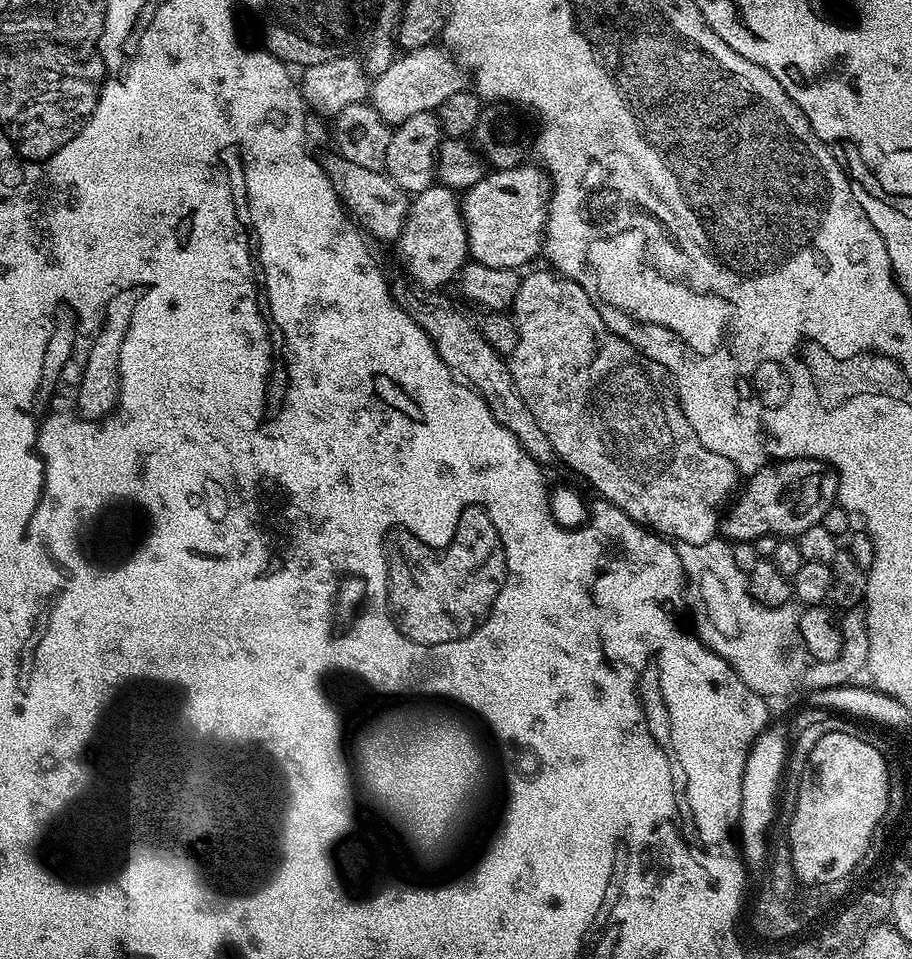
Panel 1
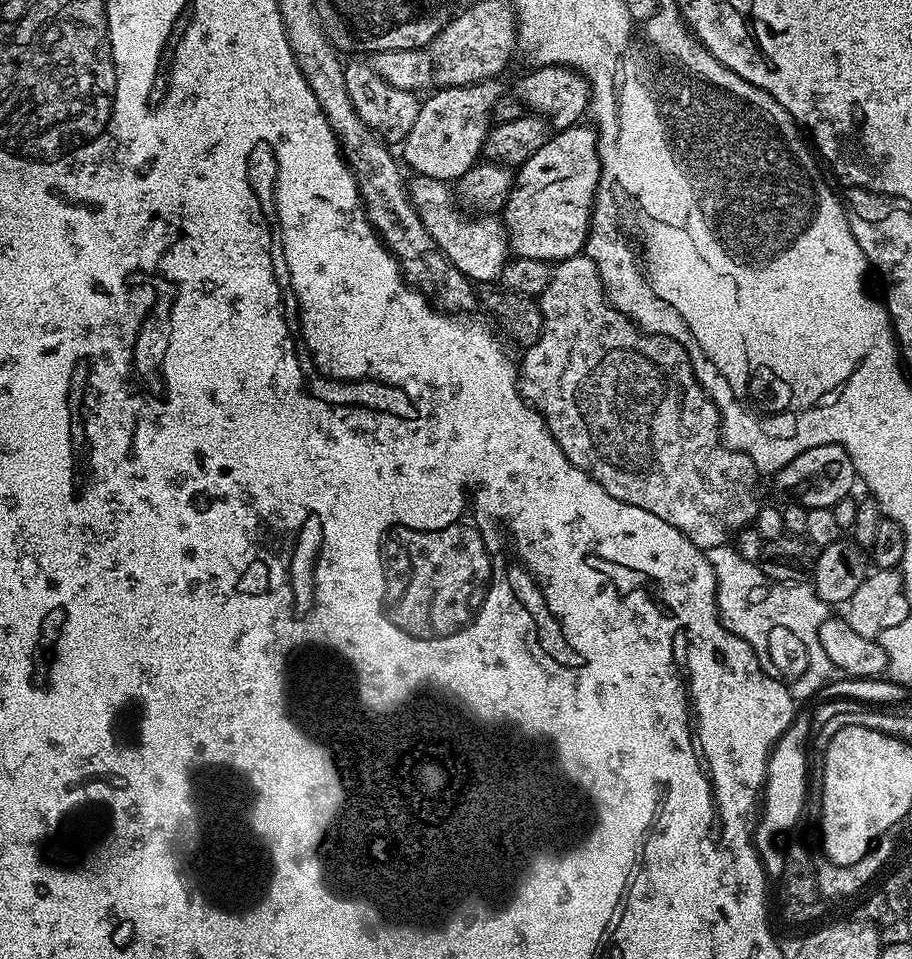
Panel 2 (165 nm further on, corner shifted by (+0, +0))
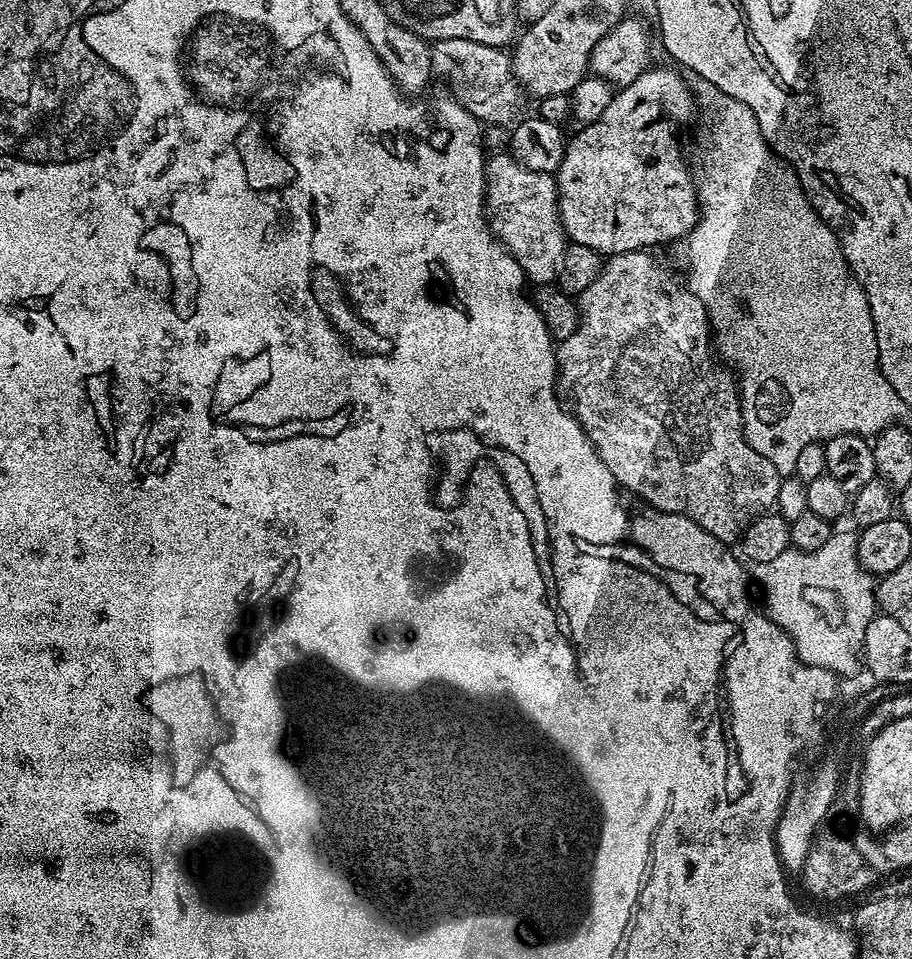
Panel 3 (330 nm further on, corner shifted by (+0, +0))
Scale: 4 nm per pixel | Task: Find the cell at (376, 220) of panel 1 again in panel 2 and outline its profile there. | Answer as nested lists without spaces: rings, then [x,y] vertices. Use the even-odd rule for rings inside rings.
[[[416,174],[407,181],[406,187],[420,220],[428,227],[446,258],[450,258],[464,276],[473,282],[496,282],[503,277],[504,265],[510,260],[509,235],[503,219],[492,214],[476,214],[471,220],[458,203],[453,185],[443,180]]]

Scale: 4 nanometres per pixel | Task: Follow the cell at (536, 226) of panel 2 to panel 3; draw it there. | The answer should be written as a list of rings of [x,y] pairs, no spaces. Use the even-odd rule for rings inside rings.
[[[649,67],[647,72],[644,72],[638,78],[634,78],[634,82],[630,82],[630,86],[619,89],[619,91],[613,95],[610,106],[606,106],[606,110],[602,113],[602,118],[598,118],[594,122],[583,125],[583,127],[579,129],[580,133],[578,133],[573,140],[571,137],[571,139],[565,143],[562,166],[554,175],[556,177],[558,203],[560,205],[560,221],[564,227],[565,237],[567,237],[571,243],[577,244],[578,246],[590,246],[590,250],[594,250],[600,253],[601,257],[607,258],[614,254],[652,250],[655,249],[655,244],[666,244],[670,240],[680,239],[681,241],[692,231],[698,219],[696,186],[693,173],[690,171],[690,164],[684,161],[684,152],[680,149],[680,128],[686,127],[691,120],[693,123],[698,109],[696,107],[696,98],[690,84],[687,84],[687,82],[679,76],[681,73],[677,71],[675,67],[672,68]]]

